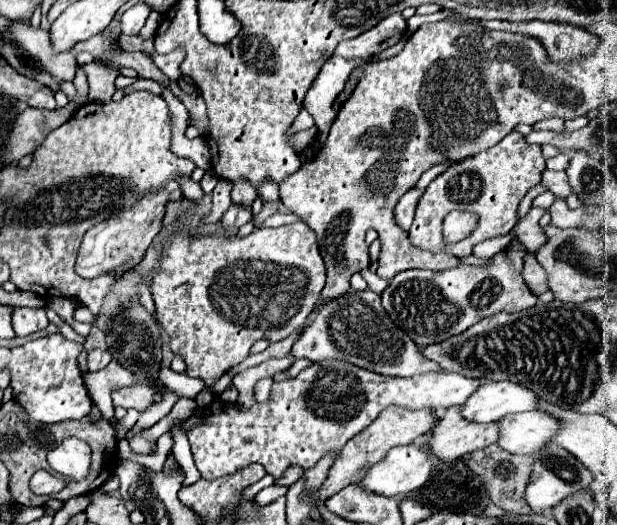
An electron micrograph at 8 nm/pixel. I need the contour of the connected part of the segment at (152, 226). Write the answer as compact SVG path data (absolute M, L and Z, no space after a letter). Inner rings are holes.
M166 182L164 188L156 190L156 192L146 192L142 200L138 200L136 204L132 204L130 210L120 210L118 214L110 216L108 220L92 226L86 234L84 240L80 244L80 252L78 252L78 262L76 262L76 272L84 278L96 278L102 274L112 274L112 272L130 272L132 268L136 268L142 258L146 256L146 250L150 246L150 242L154 240L154 236L160 232L162 228L162 220L166 214L166 204L180 200L182 198L182 190L176 182Z

